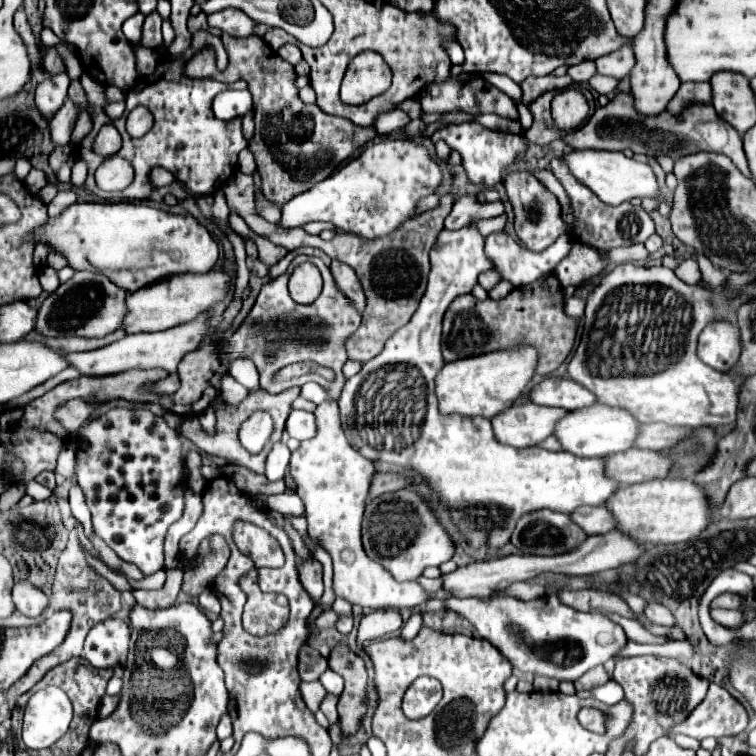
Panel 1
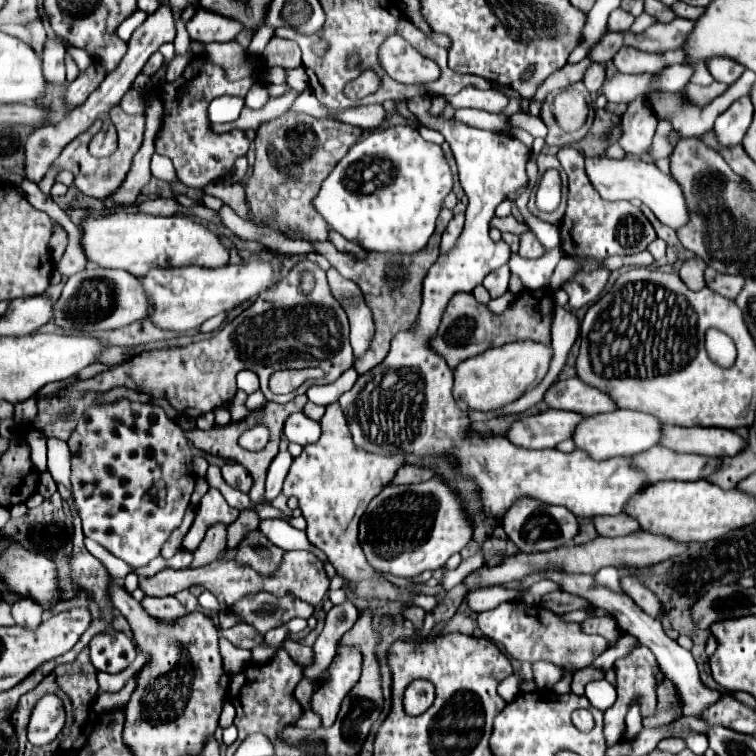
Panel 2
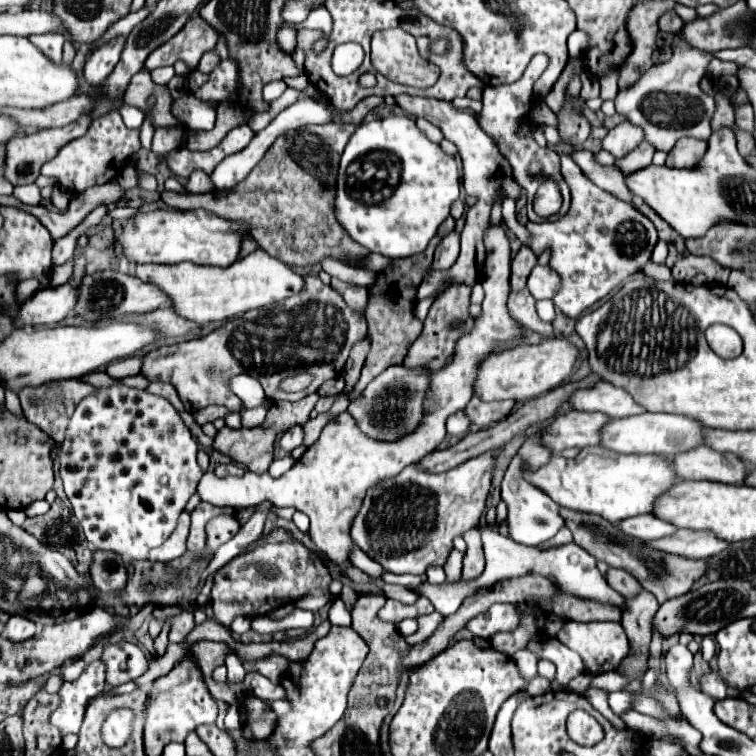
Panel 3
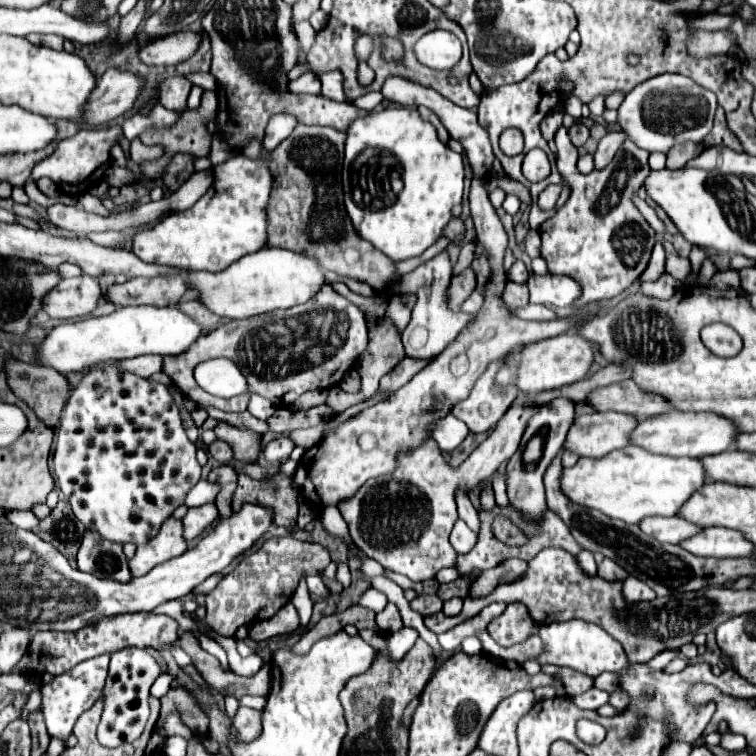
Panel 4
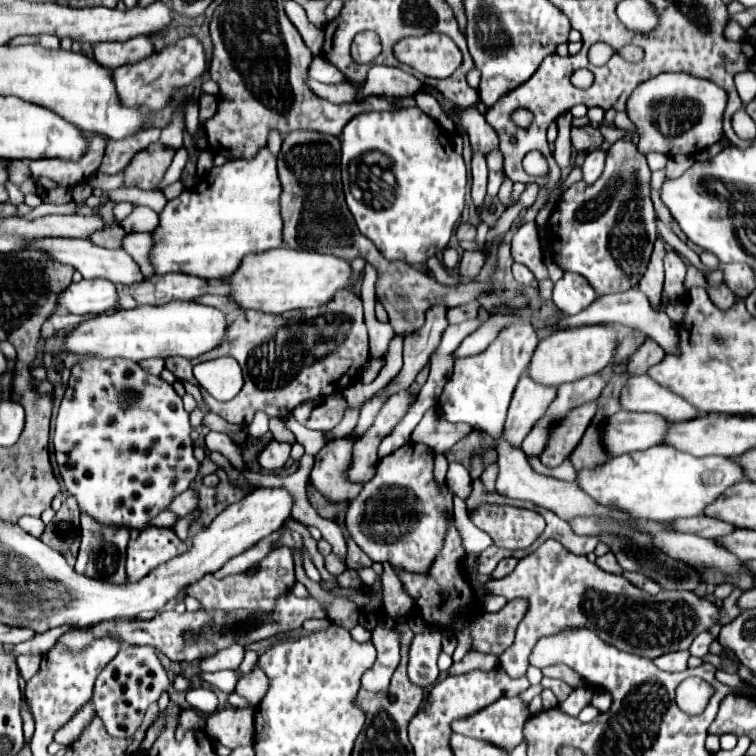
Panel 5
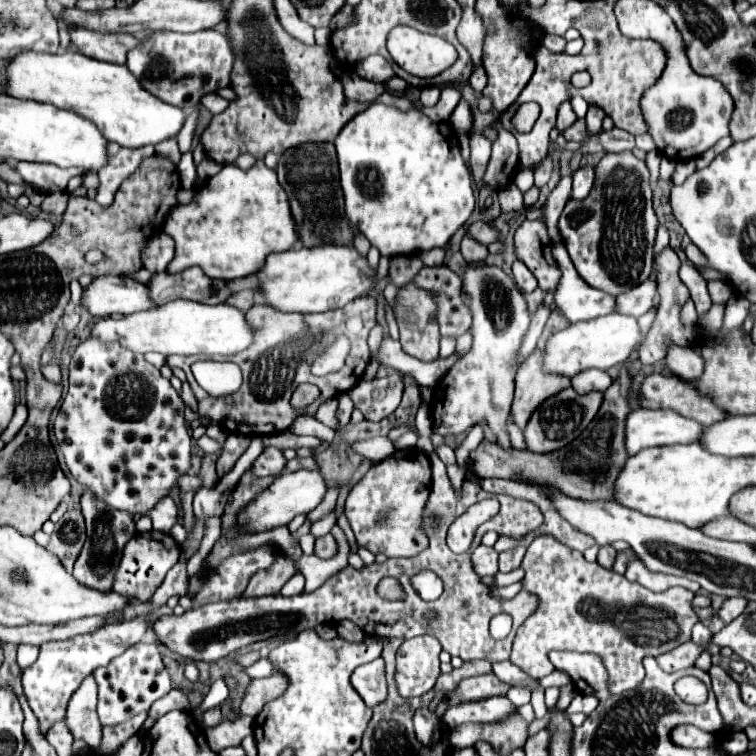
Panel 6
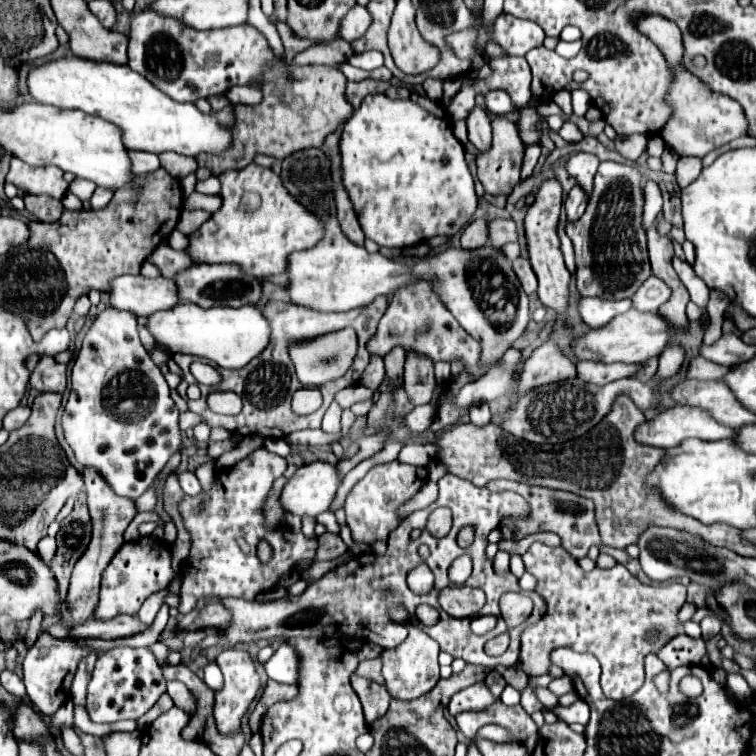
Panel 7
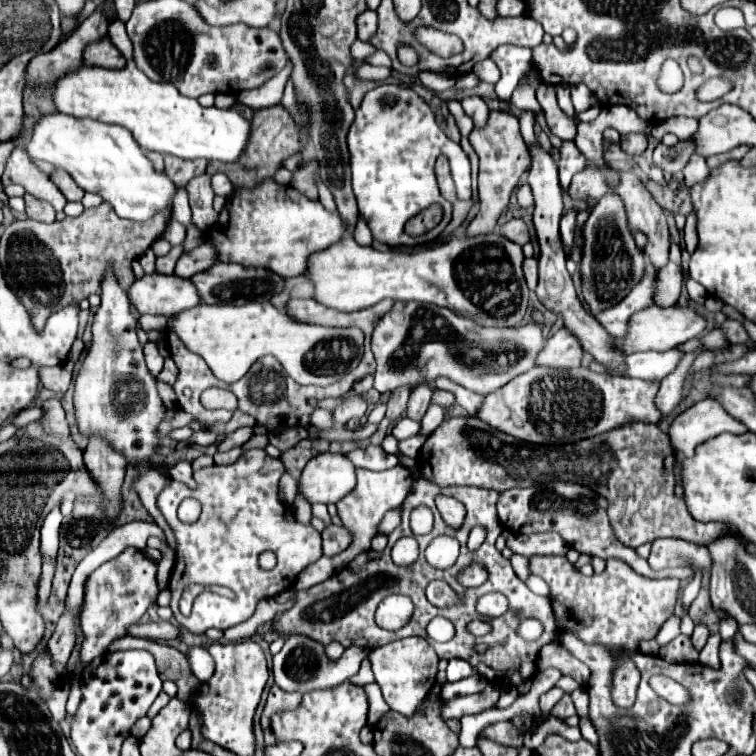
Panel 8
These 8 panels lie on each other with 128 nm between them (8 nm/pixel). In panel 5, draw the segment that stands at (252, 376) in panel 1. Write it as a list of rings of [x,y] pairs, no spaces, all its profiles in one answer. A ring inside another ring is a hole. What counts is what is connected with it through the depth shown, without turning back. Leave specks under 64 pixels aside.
[[[216,358],[194,366],[194,378],[216,400],[230,400],[240,392],[244,377],[234,358]],[[256,414],[254,422],[250,424],[248,436],[250,438],[262,438],[266,432],[268,432],[268,418],[266,418],[266,414]]]

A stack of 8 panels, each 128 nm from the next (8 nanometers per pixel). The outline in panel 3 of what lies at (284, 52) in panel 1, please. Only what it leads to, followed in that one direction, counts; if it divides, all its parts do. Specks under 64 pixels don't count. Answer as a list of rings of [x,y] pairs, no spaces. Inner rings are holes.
[[[290,26],[282,28],[282,30],[278,32],[278,42],[280,42],[280,48],[290,54],[290,52],[296,48],[296,30],[290,28]]]

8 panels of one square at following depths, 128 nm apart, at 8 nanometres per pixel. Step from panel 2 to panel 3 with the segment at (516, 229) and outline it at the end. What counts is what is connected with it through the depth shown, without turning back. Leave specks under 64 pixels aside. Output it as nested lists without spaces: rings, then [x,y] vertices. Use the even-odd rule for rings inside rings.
[[[570,155],[560,156],[560,166],[561,174],[572,192],[568,214],[550,224],[528,222],[526,228],[532,234],[530,248],[534,254],[540,256],[544,250],[550,250],[550,268],[562,276],[562,290],[554,296],[554,304],[566,316],[578,318],[594,302],[644,268],[658,236],[654,224],[644,214],[636,212],[636,208],[622,202],[614,194],[598,188],[584,176],[582,168]]]

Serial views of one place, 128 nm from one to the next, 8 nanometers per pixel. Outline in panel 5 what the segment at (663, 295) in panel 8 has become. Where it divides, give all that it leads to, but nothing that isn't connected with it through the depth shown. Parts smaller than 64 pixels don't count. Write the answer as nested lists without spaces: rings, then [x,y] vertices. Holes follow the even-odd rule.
[[[630,288],[626,292],[620,292],[620,294],[600,296],[598,302],[594,302],[594,306],[590,306],[582,314],[566,316],[564,322],[562,322],[562,326],[564,328],[570,328],[570,326],[584,326],[584,324],[600,324],[600,322],[606,322],[606,324],[622,324],[622,326],[628,326],[628,328],[640,328],[650,338],[654,338],[662,346],[662,350],[666,354],[674,354],[674,356],[680,354],[676,324],[668,316],[660,316],[658,312],[654,312],[652,306],[650,306],[650,302],[648,302],[648,296],[644,292],[640,292],[638,288]]]

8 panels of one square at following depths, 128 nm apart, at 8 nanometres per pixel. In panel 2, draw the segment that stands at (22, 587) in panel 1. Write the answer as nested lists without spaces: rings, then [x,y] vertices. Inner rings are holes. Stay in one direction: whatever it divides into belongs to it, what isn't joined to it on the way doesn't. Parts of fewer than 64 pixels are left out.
[[[22,598],[22,600],[14,602],[14,606],[12,606],[12,618],[16,620],[16,626],[34,630],[42,622],[42,612],[40,612],[40,608],[32,600]]]

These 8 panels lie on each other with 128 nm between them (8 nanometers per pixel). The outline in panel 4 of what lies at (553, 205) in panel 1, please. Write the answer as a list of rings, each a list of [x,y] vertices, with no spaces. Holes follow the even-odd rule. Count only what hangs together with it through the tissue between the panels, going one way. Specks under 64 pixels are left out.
[[[514,262],[514,266],[512,266],[510,272],[508,272],[508,278],[510,278],[512,282],[524,284],[524,282],[528,280],[528,270],[526,270],[526,266],[524,266],[522,262]]]

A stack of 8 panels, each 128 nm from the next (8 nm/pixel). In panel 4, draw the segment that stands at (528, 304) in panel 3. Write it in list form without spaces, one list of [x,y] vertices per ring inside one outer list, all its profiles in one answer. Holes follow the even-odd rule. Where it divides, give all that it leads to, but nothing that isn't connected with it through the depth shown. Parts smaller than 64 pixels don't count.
[[[506,282],[506,288],[502,292],[502,300],[506,304],[510,304],[512,310],[526,306],[528,304],[528,284],[514,284],[514,282]]]

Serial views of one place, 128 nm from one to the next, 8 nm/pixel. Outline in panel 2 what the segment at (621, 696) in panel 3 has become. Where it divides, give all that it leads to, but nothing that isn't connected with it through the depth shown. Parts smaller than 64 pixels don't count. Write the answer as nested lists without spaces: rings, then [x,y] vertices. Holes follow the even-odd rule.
[[[632,700],[628,714],[626,714],[626,728],[628,728],[628,740],[632,740],[640,730],[642,730],[642,714],[638,702]]]

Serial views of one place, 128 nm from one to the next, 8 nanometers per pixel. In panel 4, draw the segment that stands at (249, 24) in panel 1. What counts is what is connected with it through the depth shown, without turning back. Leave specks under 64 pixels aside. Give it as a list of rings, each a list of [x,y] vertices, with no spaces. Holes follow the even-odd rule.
[[[176,32],[164,38],[154,38],[138,50],[138,58],[148,66],[176,66],[188,60],[200,48],[200,34]]]

